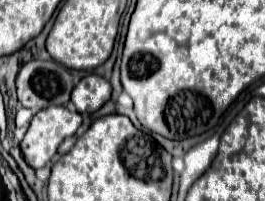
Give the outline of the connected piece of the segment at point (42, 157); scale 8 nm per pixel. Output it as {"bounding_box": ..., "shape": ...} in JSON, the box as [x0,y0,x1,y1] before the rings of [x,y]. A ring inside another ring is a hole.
{"bounding_box":[21,105,81,169],"shape":[[[51,105],[31,119],[29,131],[21,141],[21,151],[25,161],[39,169],[51,161],[57,153],[57,147],[65,137],[75,135],[81,125],[81,115],[77,111],[69,111],[67,107]]]}

